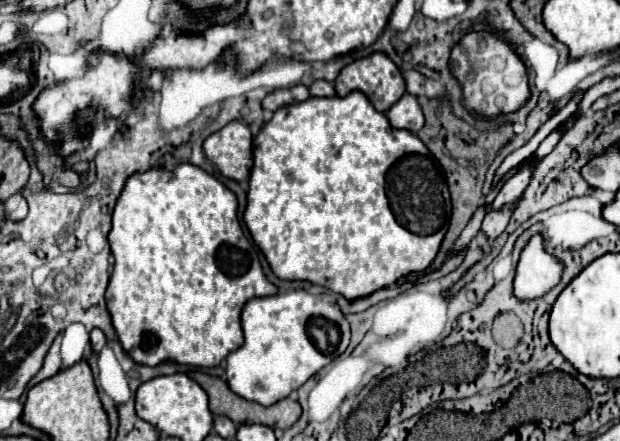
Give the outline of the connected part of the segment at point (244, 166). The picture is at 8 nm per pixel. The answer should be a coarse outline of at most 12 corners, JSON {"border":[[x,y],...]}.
{"border":[[230,121],[204,139],[206,157],[234,181],[252,169],[252,133]]}

